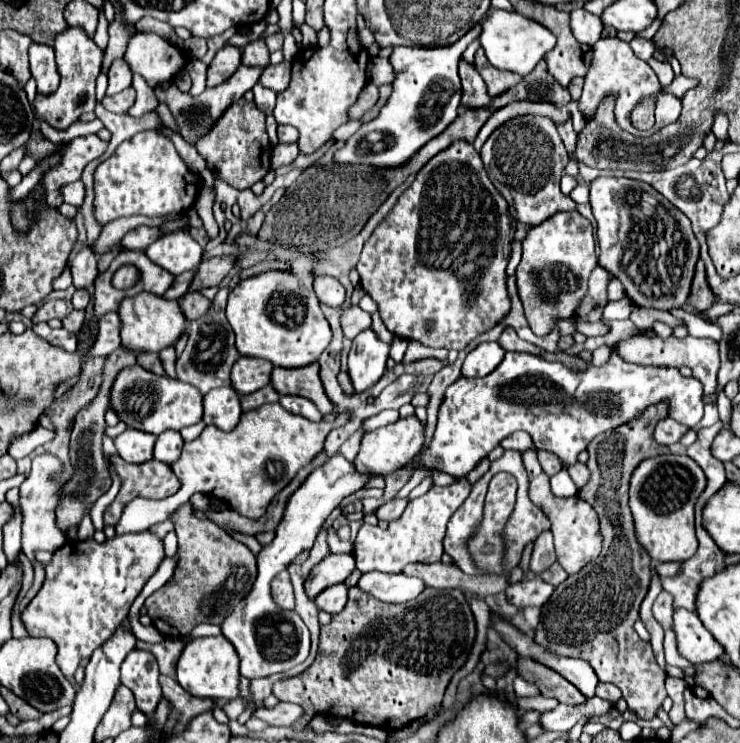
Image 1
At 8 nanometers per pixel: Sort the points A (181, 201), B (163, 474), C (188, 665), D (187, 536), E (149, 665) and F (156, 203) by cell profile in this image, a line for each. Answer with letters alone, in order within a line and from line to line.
A F
B
C
D
E

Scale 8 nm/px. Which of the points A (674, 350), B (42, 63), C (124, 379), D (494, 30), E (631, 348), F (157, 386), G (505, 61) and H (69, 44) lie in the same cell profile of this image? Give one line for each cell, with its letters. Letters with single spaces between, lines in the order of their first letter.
A E
B
C F
D G
H

